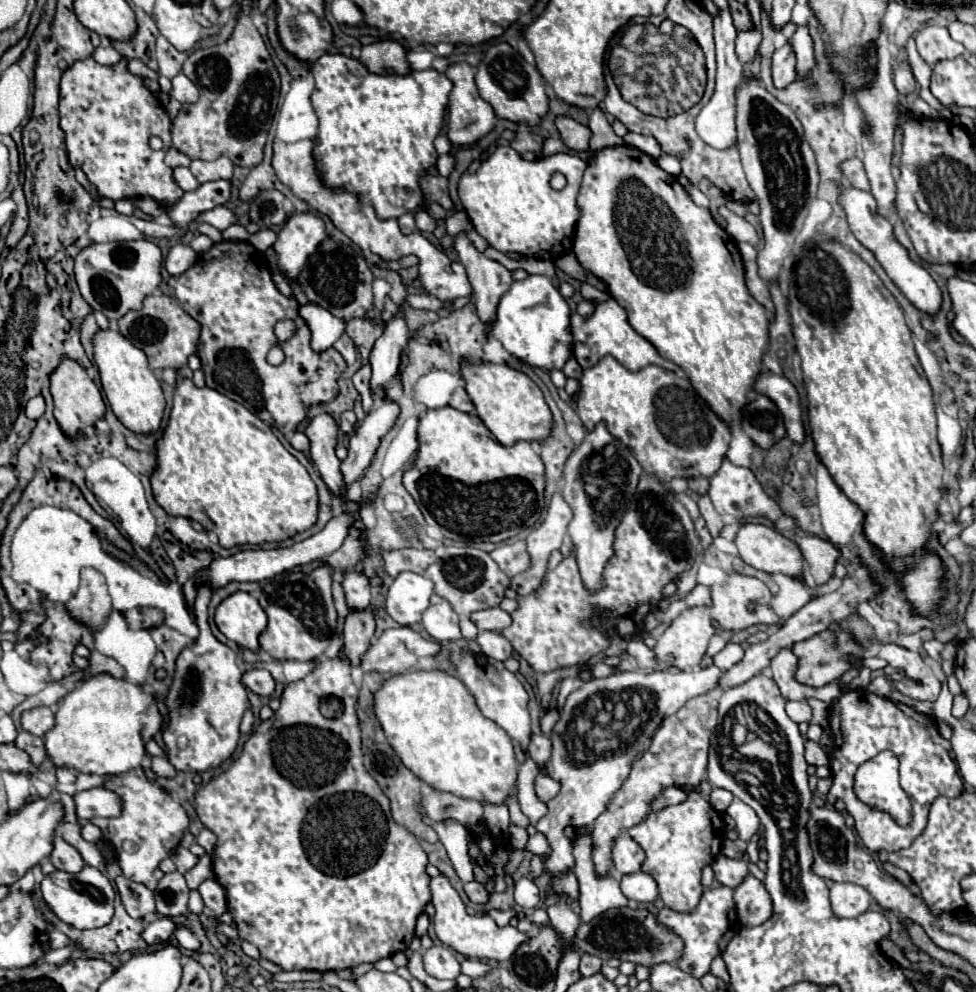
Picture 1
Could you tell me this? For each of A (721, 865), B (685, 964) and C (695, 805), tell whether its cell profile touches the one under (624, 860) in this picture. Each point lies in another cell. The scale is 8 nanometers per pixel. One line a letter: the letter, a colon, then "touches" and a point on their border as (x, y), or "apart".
A: apart
B: apart
C: touches (640, 846)

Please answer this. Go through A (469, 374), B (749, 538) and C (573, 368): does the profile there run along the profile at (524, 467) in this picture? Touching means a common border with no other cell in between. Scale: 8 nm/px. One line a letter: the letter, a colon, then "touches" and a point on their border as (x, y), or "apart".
A: touches (494, 437)
B: apart
C: apart

